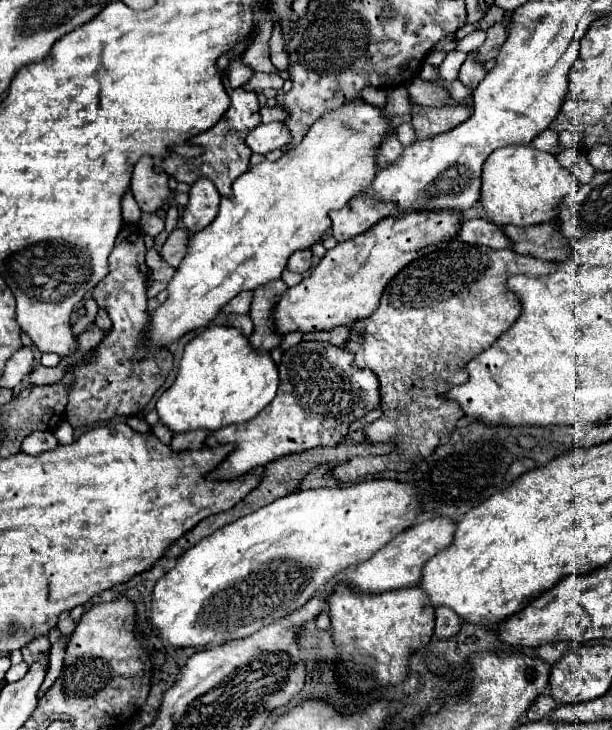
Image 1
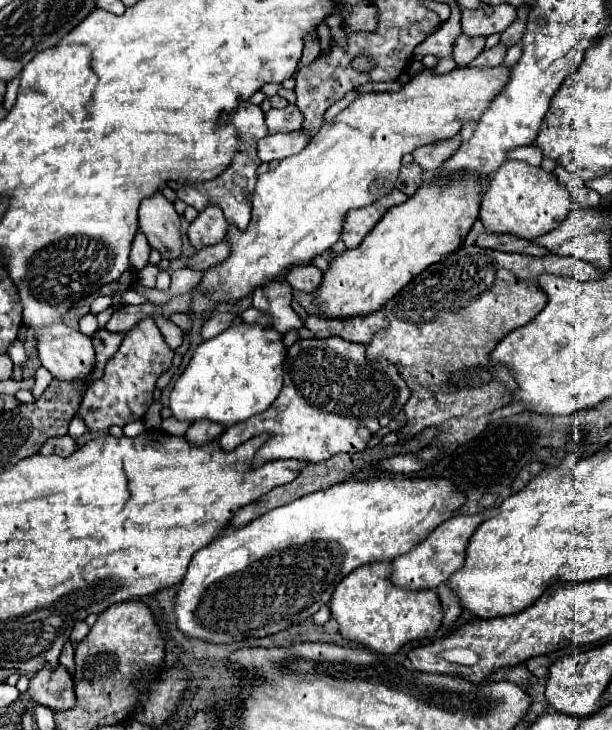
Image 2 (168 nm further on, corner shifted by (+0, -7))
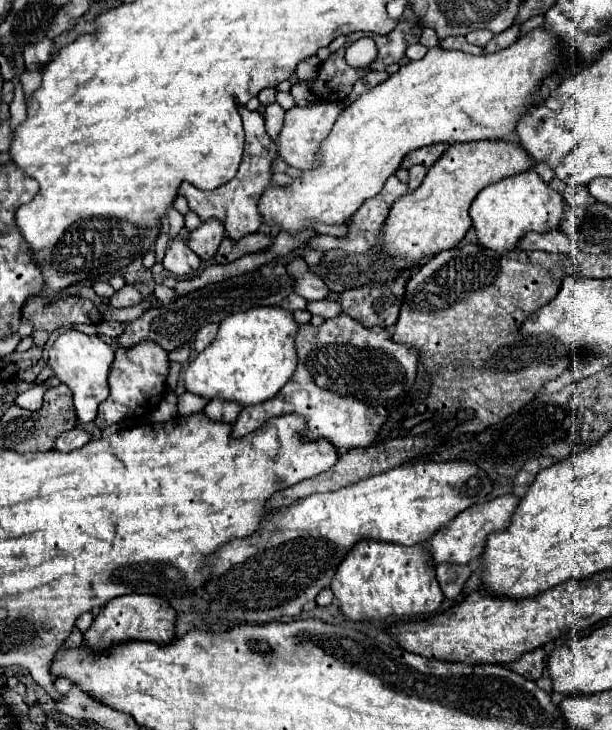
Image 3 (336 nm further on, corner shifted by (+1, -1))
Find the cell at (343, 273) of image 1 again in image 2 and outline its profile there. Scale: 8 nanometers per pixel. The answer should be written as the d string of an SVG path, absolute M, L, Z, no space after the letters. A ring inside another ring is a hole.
M464 177L464 181L424 181L408 201L392 207L380 219L360 247L346 249L332 259L320 289L312 293L320 305L320 315L354 317L384 307L426 267L462 245L478 219L478 205L486 185L488 177L484 181L472 181L472 177Z

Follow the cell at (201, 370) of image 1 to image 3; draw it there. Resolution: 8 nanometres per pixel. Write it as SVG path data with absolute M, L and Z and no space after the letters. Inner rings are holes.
M255 307L225 317L211 345L185 369L185 389L205 399L233 401L243 407L259 405L275 397L295 371L297 355L293 337L297 327L293 315L279 307Z

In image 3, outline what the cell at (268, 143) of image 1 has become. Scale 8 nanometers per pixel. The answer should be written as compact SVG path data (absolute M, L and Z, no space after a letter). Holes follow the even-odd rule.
M323 101L311 107L291 107L285 115L285 127L277 137L277 157L297 169L307 169L313 165L313 157L323 139Z

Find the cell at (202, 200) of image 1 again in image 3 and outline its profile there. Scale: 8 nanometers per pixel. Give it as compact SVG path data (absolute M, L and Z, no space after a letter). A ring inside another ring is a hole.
M207 219L195 231L191 231L189 247L201 259L211 259L211 255L215 255L223 237L225 237L223 223L219 219Z

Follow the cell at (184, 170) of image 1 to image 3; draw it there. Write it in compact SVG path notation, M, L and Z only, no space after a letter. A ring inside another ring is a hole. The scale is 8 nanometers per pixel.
M243 105L239 107L239 115L243 119L243 127L245 127L245 151L243 151L243 161L239 165L237 175L227 181L225 185L213 189L213 191L199 191L197 187L193 187L191 183L183 183L179 187L179 195L183 195L189 201L189 209L195 211L201 221L207 221L209 217L217 217L225 223L225 231L227 235L235 241L247 233L255 233L259 229L261 223L261 215L257 211L257 201L259 195L265 191L265 187L269 185L269 177L271 177L271 161L277 155L277 145L273 143L273 139L267 135L265 129L265 121L263 115L259 111L249 111Z

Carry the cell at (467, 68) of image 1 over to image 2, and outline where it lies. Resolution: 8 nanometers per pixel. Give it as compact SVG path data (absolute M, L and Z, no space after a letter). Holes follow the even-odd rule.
M498 43L496 47L482 51L482 53L472 61L472 65L474 65L474 67L496 67L496 65L500 65L500 63L504 61L504 55L506 55L506 47Z

